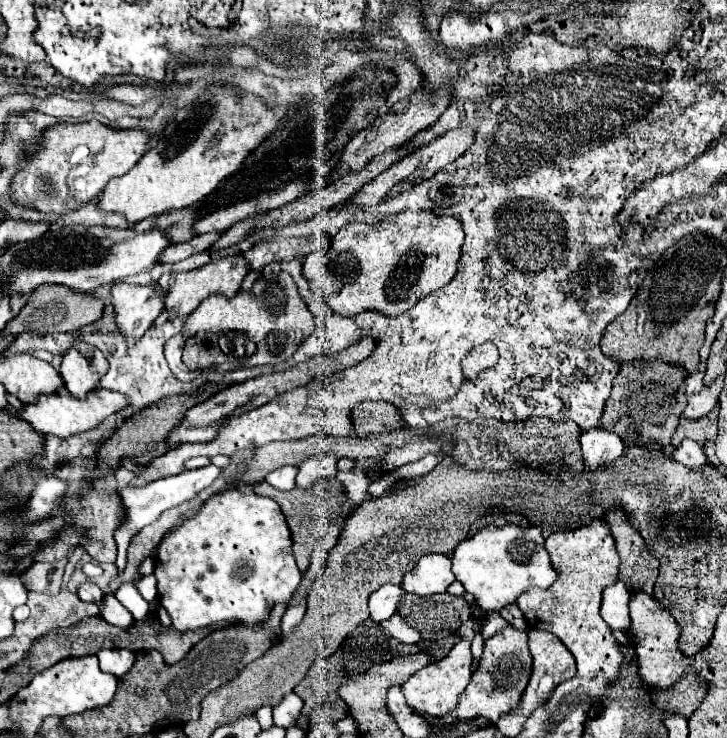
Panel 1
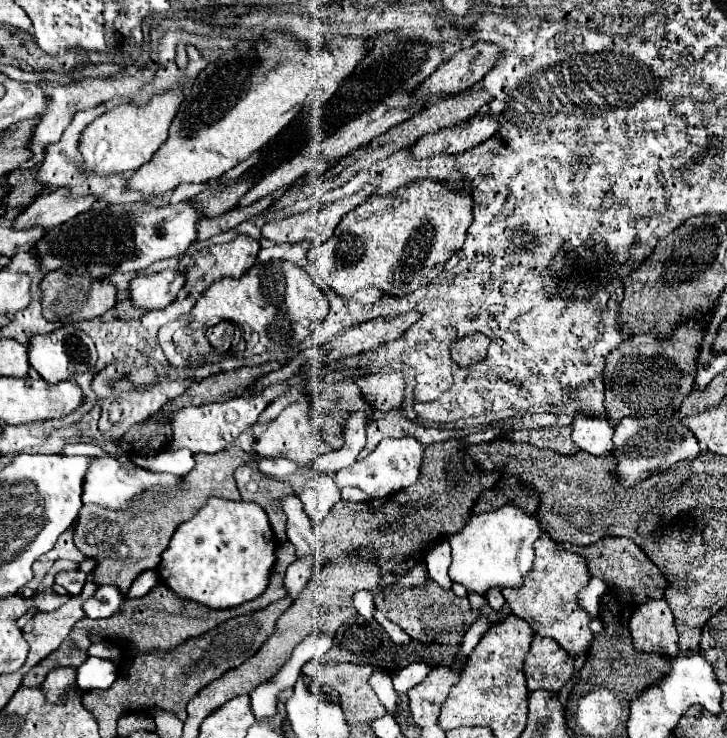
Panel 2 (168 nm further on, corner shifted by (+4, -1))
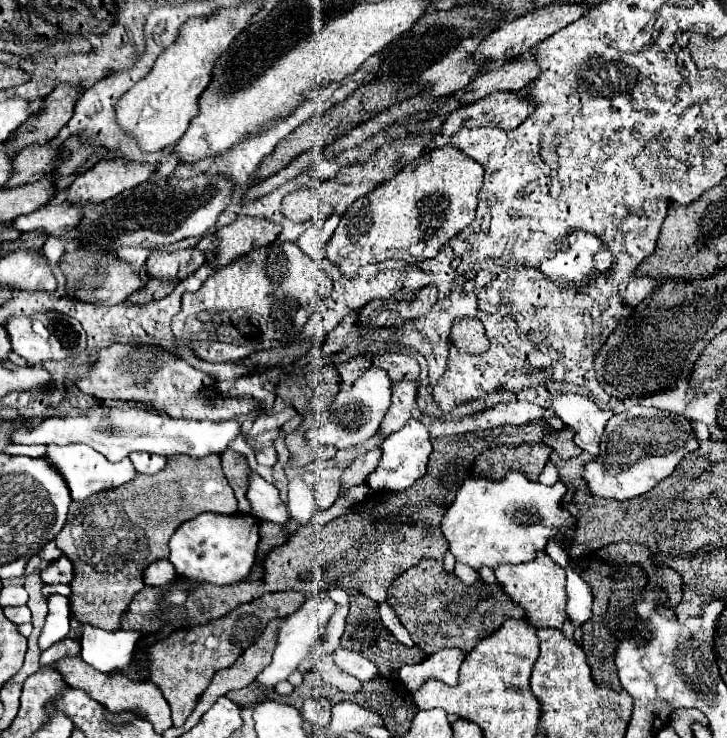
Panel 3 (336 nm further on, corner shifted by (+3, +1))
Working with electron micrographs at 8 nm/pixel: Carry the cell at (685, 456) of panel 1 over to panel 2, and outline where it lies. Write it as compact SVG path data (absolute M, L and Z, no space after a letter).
M622 417L614 427L614 457L616 457L616 479L624 487L636 485L636 481L644 481L648 475L666 471L670 465L696 459L700 453L698 441L694 433L684 427L676 419L660 419L660 417Z

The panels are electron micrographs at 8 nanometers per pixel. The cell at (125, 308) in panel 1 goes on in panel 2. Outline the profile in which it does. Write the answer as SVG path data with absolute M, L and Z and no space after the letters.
M164 269L158 273L138 275L130 281L130 299L136 307L142 309L162 309L170 305L178 291L186 283L186 273L176 269Z

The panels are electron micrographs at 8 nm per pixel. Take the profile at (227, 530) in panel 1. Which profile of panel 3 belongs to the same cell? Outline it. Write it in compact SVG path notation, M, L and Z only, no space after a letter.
M201 513L195 519L185 521L169 541L169 561L173 563L177 577L193 579L199 583L213 583L221 587L243 583L255 565L259 523L261 521L257 517L247 513Z

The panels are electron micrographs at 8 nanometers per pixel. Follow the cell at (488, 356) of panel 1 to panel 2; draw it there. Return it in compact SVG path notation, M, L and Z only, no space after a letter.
M480 333L466 335L450 345L450 355L458 365L470 365L476 361L482 361L486 357L486 349L490 345L490 339Z

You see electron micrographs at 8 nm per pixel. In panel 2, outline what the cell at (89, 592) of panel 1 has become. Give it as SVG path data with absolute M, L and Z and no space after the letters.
M76 569L76 571L60 571L54 575L54 583L62 585L70 595L78 595L86 583L86 573Z

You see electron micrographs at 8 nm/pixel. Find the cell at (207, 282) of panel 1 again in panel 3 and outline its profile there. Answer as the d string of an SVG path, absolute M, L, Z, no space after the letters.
M239 217L231 225L217 229L213 235L203 237L195 249L203 251L205 263L211 269L221 269L235 259L255 251L257 247L267 247L279 235L281 225L255 219L255 217Z

